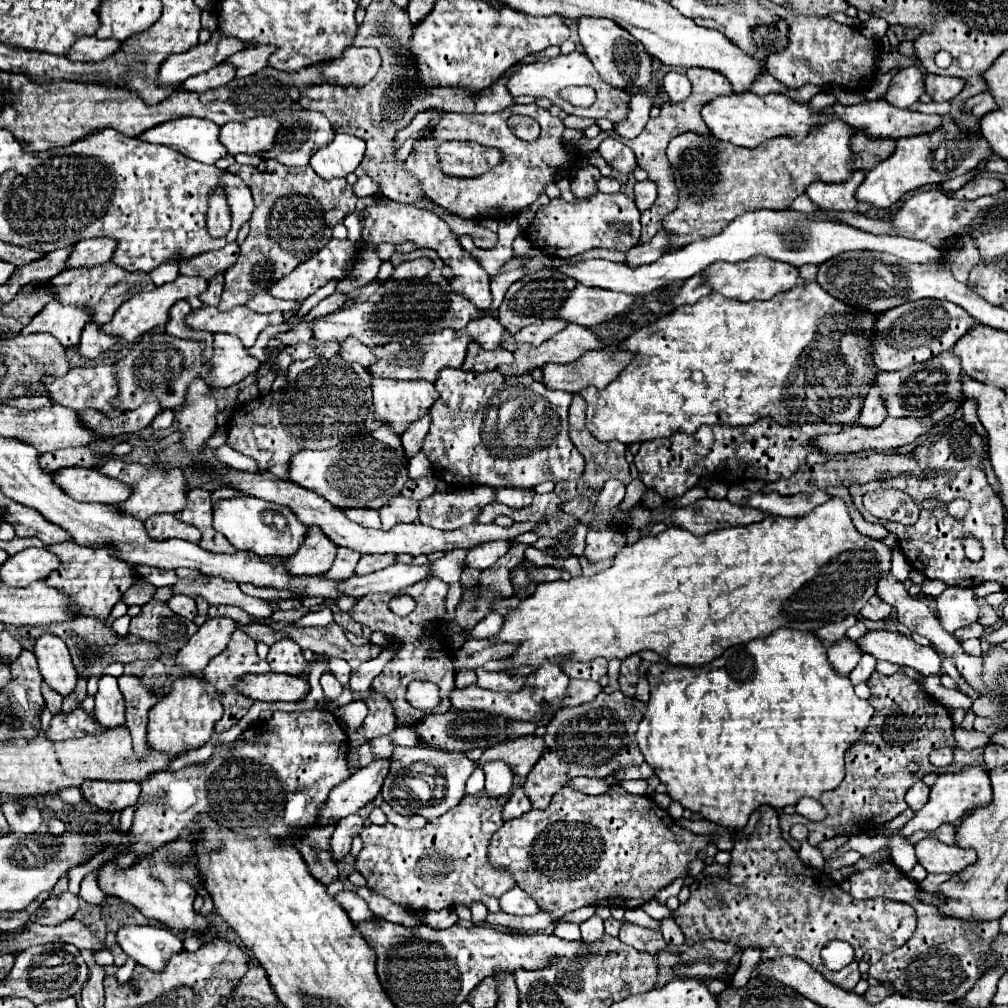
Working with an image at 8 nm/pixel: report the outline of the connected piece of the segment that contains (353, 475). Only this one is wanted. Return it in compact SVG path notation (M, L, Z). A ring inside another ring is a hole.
M387 427L385 431L385 441L377 441L373 435L367 435L361 441L341 443L323 451L299 451L291 459L289 479L301 487L315 491L339 509L379 509L389 503L391 497L397 497L409 479L409 461L403 451L401 437L391 427Z

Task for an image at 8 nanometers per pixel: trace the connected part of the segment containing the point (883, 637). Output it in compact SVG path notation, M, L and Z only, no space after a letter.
M869 631L861 639L857 639L857 645L877 659L913 667L921 675L943 675L943 659L939 657L939 653L931 645L923 647L901 633Z

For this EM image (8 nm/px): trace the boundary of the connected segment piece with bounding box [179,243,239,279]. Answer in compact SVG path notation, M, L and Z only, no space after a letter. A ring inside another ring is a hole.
M227 243L223 249L201 253L193 259L185 259L179 263L179 273L183 275L199 275L203 279L213 279L215 275L229 269L239 255L239 247L235 243Z

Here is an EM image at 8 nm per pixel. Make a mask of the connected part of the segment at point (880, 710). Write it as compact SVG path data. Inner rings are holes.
M875 671L875 673L869 677L867 685L869 685L869 689L871 689L869 703L875 707L875 713L873 713L873 717L871 717L871 721L869 721L869 727L863 731L861 739L859 739L857 743L853 743L853 747L849 747L849 751L847 751L847 755L845 755L845 779L841 781L841 785L839 785L837 789L823 793L821 799L819 799L819 803L827 809L827 817L825 817L823 821L811 821L811 819L805 819L805 817L797 815L797 813L795 813L795 817L791 817L791 815L781 815L783 819L787 819L787 821L781 823L783 835L785 835L785 839L789 841L789 845L791 845L795 851L799 851L801 845L799 845L799 841L795 841L795 839L789 835L789 829L791 829L793 825L797 825L797 823L801 823L801 825L807 827L807 831L809 831L807 841L809 841L811 845L819 845L821 841L831 839L831 837L835 837L835 835L847 835L847 837L851 837L851 835L859 835L859 833L869 833L869 831L873 831L875 827L879 827L879 825L883 825L883 823L895 819L899 813L903 813L903 811L907 809L905 793L907 793L907 789L909 789L913 783L917 783L925 773L943 773L943 771L945 771L945 773L947 773L947 771L951 773L951 771L961 771L963 767L971 767L971 765L973 765L973 767L985 767L985 763L981 763L981 759L983 759L983 749L981 749L981 747L979 747L979 749L973 749L973 751L955 749L955 759L953 759L953 763L951 763L949 767L939 767L939 769L937 769L935 765L929 763L929 753L931 753L933 749L947 747L947 745L955 745L953 735L951 735L951 717L949 717L949 711L947 711L939 701L935 701L931 695L927 695L925 689L923 689L919 683L911 681L905 673L899 671L899 673L895 673L895 675L883 675L883 673ZM911 761L915 761L915 763L919 765L919 771L915 771L915 773L909 771L909 763L911 763Z

